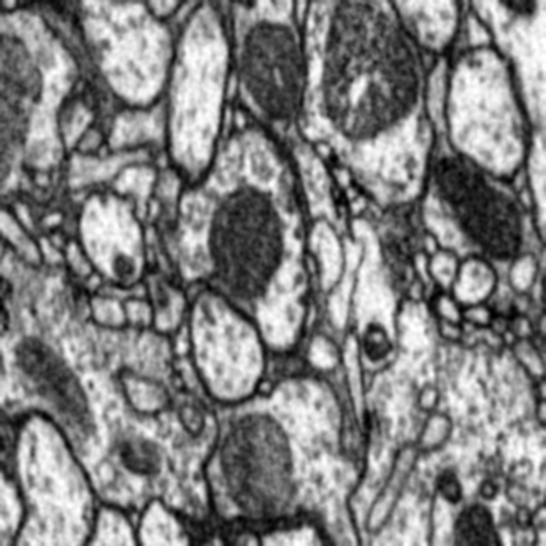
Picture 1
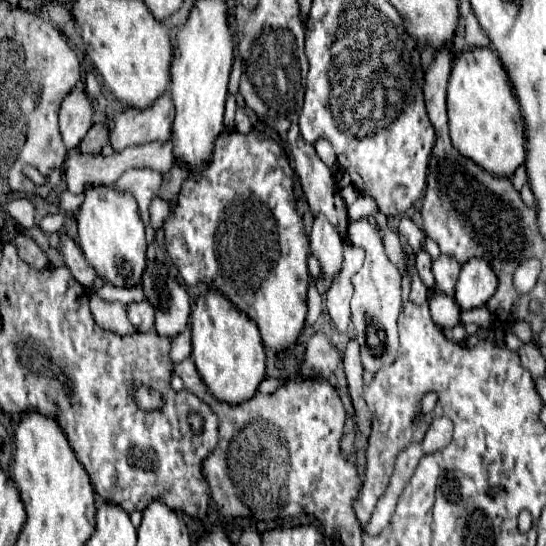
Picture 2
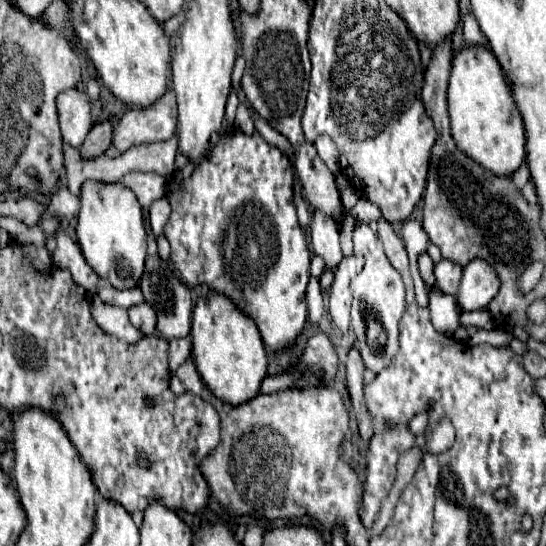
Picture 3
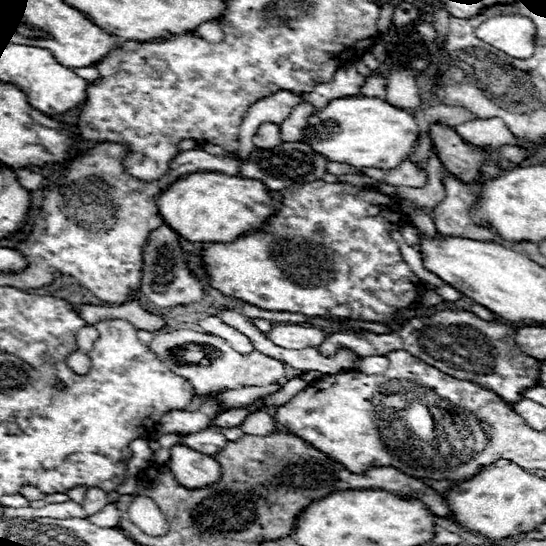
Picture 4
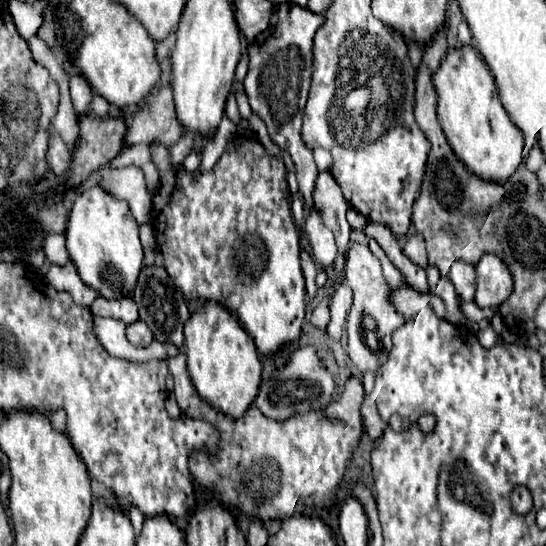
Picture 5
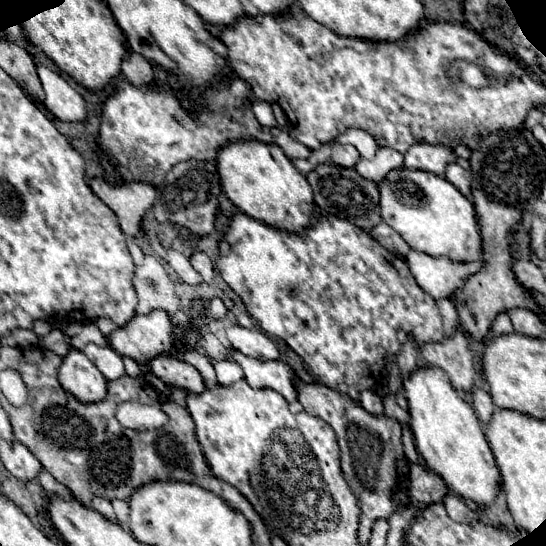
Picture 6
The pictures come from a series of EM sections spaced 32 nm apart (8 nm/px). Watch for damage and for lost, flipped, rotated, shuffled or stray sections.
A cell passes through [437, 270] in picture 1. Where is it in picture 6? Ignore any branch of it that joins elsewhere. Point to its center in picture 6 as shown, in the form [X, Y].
[107, 362]

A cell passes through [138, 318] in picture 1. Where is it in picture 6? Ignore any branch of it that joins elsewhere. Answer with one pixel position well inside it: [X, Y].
[346, 155]

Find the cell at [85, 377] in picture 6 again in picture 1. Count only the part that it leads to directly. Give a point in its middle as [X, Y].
[476, 281]

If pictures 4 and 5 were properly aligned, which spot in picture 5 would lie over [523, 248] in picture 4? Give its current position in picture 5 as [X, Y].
[164, 52]

